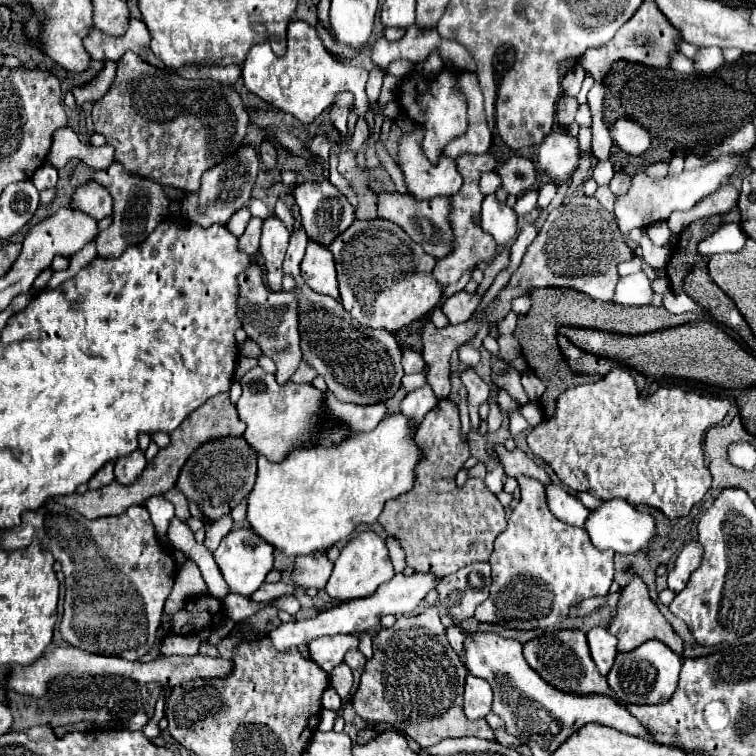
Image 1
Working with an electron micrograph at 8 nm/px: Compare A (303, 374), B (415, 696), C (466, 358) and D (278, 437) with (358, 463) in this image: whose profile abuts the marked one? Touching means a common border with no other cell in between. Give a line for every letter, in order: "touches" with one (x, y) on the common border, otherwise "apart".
A: apart
B: apart
C: apart
D: touches (306, 449)

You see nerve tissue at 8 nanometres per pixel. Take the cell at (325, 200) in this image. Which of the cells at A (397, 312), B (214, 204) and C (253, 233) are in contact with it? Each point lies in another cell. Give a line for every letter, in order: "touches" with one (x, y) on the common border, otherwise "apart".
A: touches (342, 231)
B: apart
C: apart

